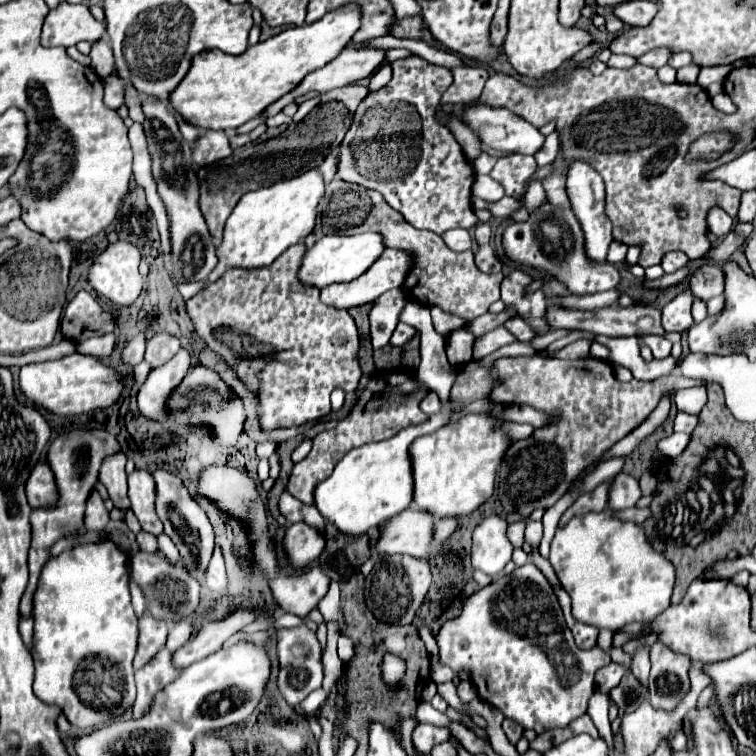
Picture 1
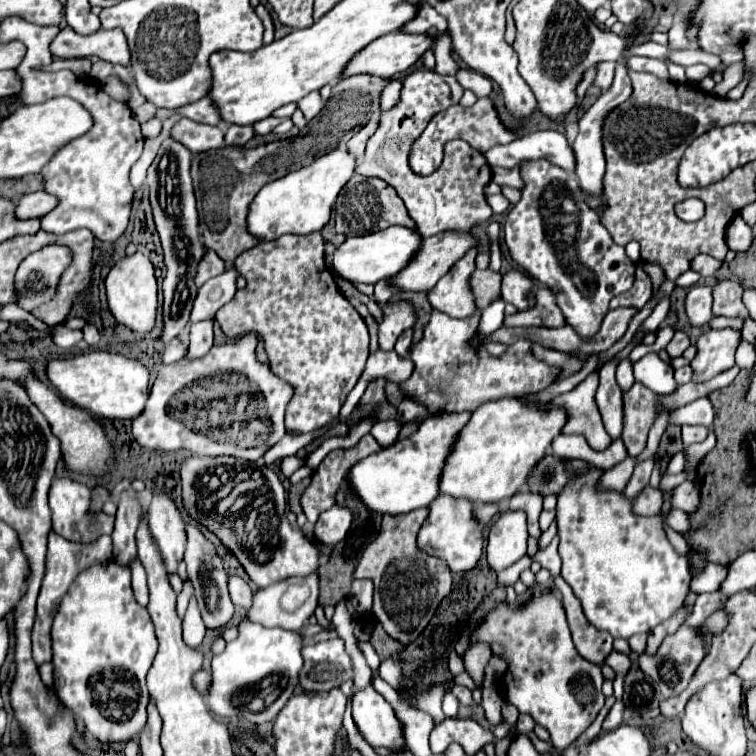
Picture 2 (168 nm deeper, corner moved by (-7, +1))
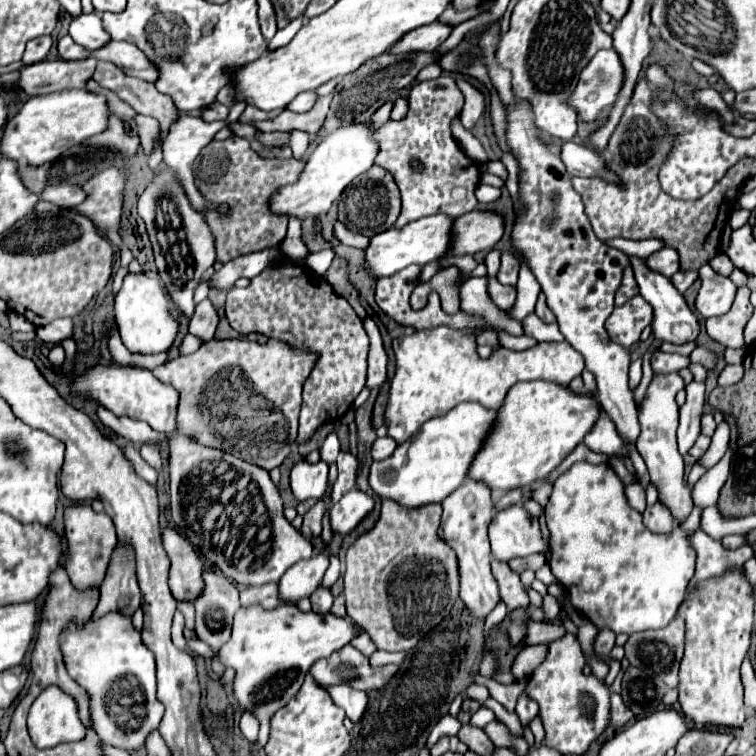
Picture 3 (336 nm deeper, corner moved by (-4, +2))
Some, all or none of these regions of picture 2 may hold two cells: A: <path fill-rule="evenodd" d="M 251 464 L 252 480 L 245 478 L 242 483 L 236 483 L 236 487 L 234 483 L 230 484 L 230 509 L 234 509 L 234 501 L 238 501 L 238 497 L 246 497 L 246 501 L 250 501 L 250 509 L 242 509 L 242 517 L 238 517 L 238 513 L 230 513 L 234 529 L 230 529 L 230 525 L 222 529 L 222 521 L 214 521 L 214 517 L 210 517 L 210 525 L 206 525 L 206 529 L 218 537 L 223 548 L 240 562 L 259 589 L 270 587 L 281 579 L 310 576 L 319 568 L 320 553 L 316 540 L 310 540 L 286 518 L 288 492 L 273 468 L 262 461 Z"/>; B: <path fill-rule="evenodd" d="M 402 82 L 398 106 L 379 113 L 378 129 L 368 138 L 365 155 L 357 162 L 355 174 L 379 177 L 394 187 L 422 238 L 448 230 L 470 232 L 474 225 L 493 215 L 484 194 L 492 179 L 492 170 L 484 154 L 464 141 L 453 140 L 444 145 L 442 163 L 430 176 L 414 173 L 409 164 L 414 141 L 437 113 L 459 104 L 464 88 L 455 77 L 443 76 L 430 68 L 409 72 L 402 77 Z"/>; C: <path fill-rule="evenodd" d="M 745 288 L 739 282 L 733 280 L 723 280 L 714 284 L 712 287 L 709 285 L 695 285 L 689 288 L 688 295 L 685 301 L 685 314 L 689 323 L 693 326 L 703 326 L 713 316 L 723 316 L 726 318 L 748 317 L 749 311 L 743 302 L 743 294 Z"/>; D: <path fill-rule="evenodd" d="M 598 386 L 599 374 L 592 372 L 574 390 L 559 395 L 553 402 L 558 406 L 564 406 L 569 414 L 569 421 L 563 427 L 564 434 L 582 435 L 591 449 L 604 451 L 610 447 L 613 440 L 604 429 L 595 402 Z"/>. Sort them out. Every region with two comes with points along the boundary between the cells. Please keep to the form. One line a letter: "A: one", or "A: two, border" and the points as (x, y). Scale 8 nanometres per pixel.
A: one
B: one
C: two, border (713, 286), (711, 308), (713, 315)
D: one

